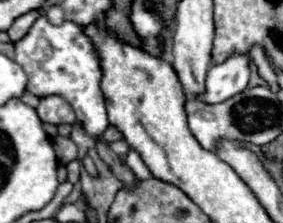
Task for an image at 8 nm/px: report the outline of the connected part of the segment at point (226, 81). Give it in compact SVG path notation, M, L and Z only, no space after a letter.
M232 55L220 65L214 65L206 75L206 89L198 95L202 103L222 103L248 87L250 57Z

